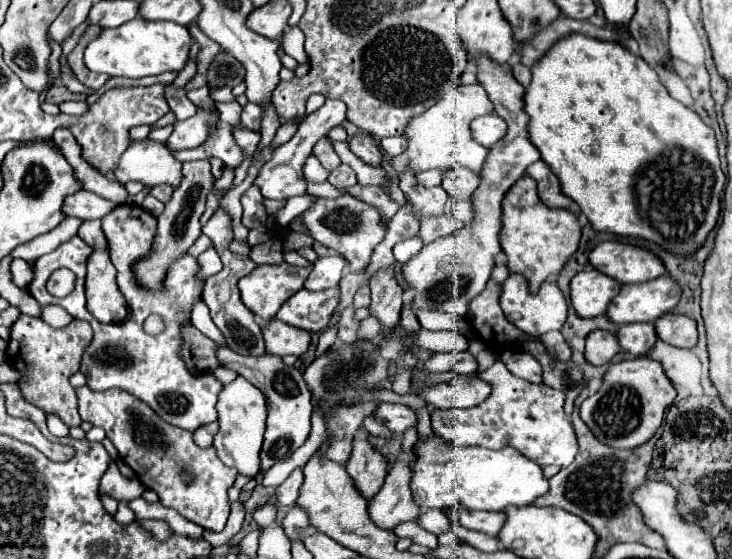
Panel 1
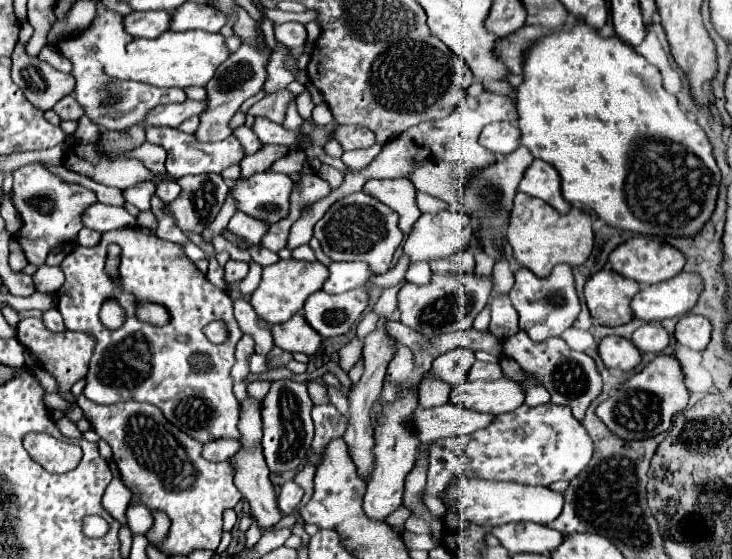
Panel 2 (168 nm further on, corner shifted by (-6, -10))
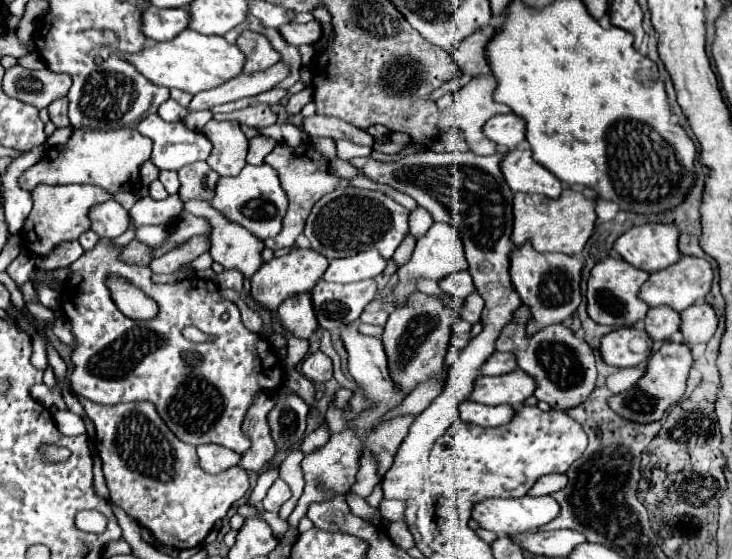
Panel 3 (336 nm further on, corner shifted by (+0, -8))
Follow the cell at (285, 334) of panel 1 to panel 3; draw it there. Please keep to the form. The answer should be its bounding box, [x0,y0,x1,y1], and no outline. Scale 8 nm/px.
[278,294,318,340]

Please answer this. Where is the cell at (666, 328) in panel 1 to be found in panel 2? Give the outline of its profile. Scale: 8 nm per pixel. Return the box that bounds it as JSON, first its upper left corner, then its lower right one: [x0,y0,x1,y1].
[674,314,712,352]

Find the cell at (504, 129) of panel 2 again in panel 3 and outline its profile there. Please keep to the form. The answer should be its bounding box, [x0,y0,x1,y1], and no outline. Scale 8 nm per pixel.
[484,114,526,150]

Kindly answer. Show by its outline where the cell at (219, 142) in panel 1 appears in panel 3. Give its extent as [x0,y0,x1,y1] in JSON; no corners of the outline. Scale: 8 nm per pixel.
[136,114,210,170]

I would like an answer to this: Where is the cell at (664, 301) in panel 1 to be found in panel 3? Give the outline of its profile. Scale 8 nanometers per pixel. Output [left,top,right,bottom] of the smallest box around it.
[640,256,714,312]

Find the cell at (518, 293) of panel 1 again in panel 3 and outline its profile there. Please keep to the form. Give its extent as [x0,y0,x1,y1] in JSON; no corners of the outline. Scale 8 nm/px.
[510,244,584,336]

